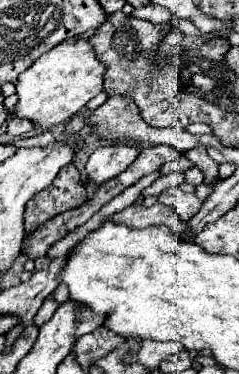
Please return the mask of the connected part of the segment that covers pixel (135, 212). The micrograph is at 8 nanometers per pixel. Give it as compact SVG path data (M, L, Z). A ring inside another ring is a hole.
M132 204L128 208L124 208L122 212L116 212L108 218L104 218L104 222L116 222L116 224L124 224L132 230L140 230L140 228L148 228L148 226L166 226L170 228L176 236L184 230L188 230L188 224L178 220L178 216L174 214L174 208L164 206L164 204L154 204L154 206L144 206L144 204Z

